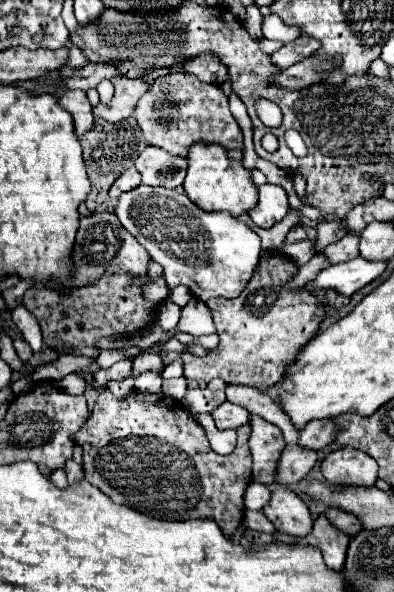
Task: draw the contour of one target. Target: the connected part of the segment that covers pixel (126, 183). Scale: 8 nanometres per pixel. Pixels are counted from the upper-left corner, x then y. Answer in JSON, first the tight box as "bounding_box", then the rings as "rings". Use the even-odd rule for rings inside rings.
{"bounding_box":[109,166,141,200],"rings":[[[131,166],[129,170],[125,170],[125,172],[115,180],[115,184],[113,184],[111,190],[109,190],[109,198],[111,198],[111,200],[117,200],[123,192],[129,192],[131,188],[137,188],[139,184],[141,184],[139,172]]]}

